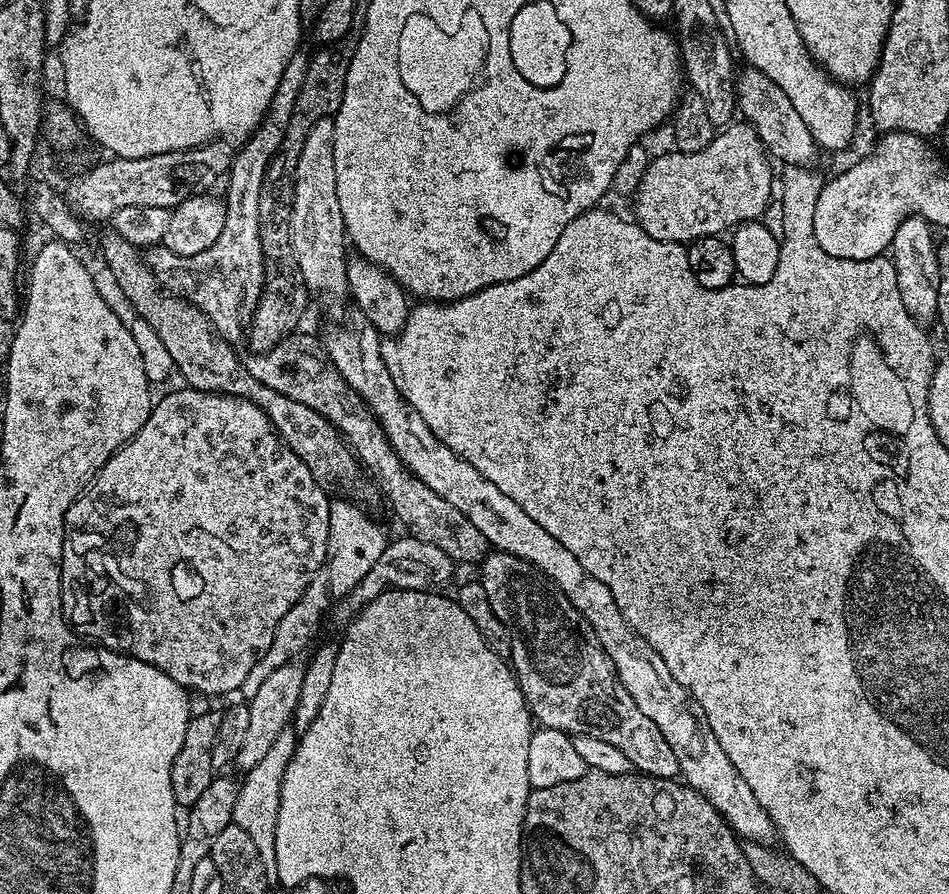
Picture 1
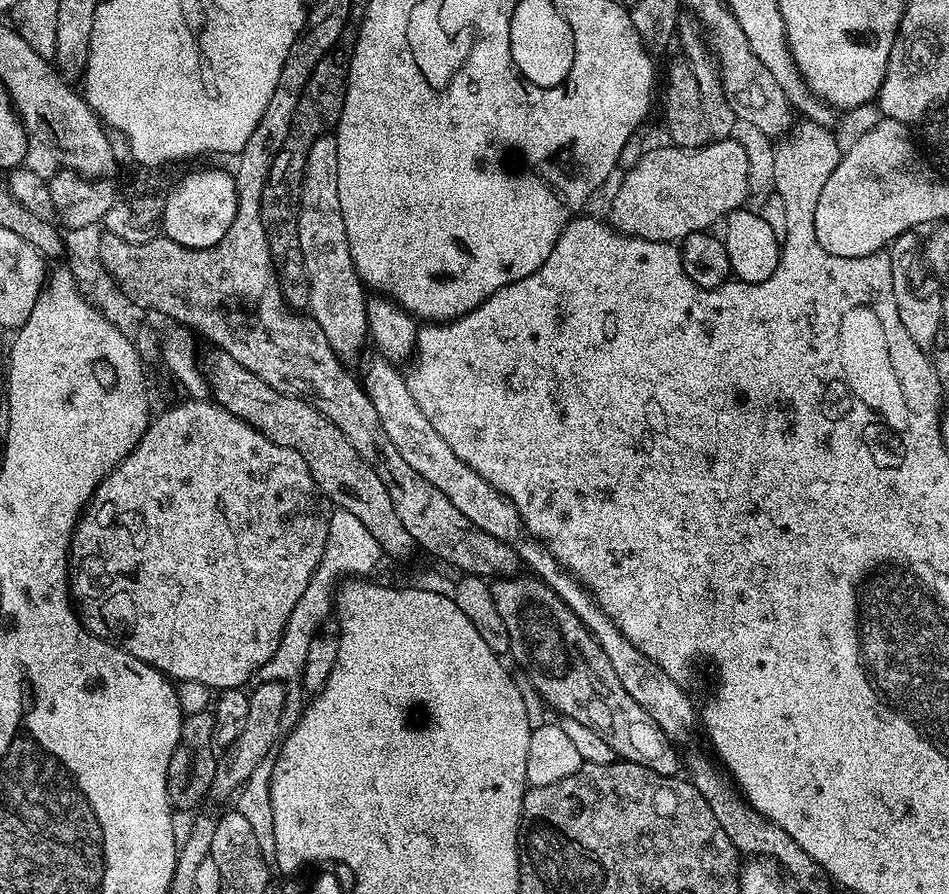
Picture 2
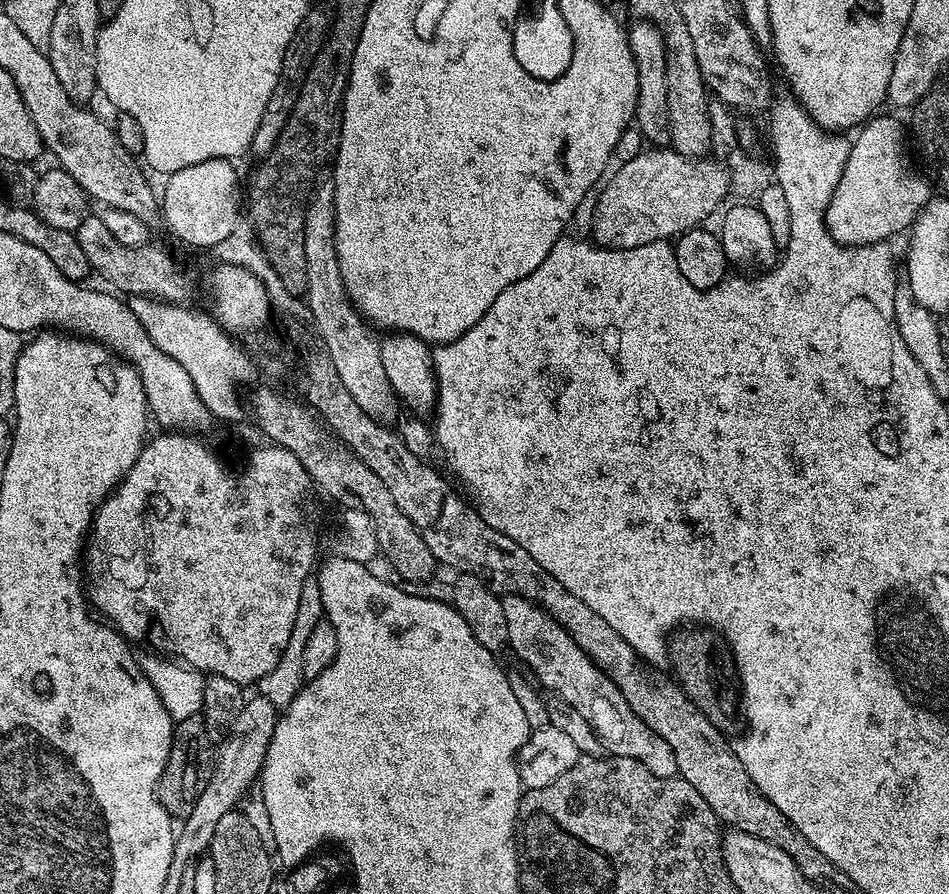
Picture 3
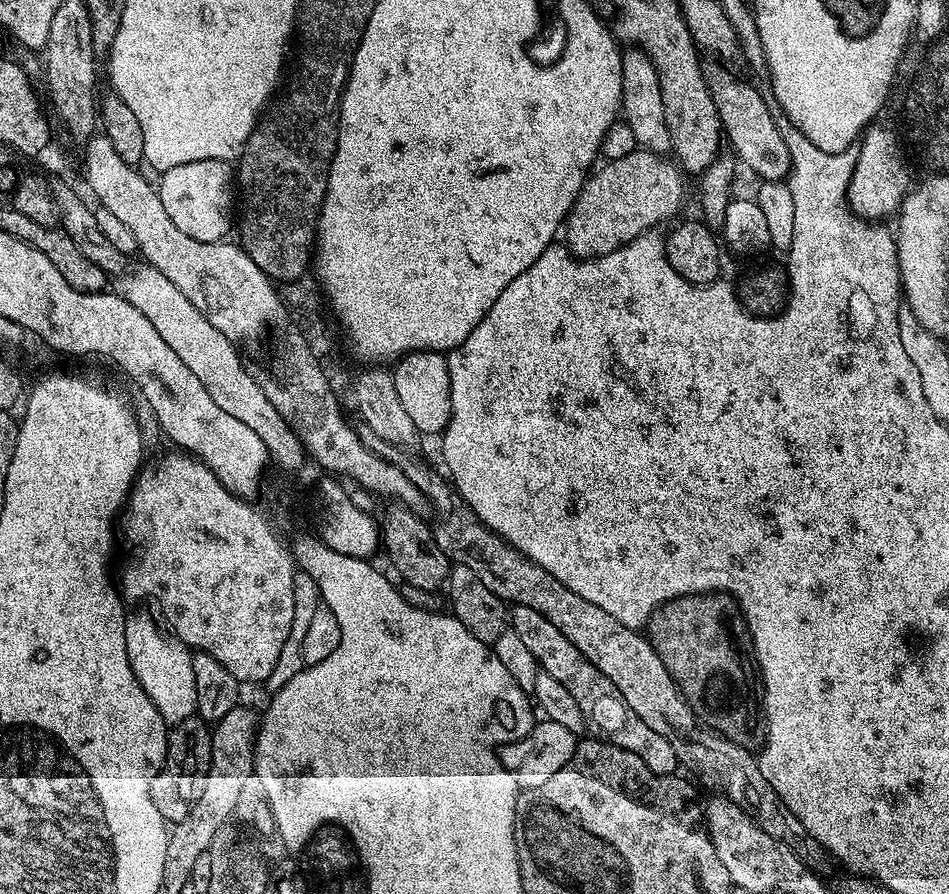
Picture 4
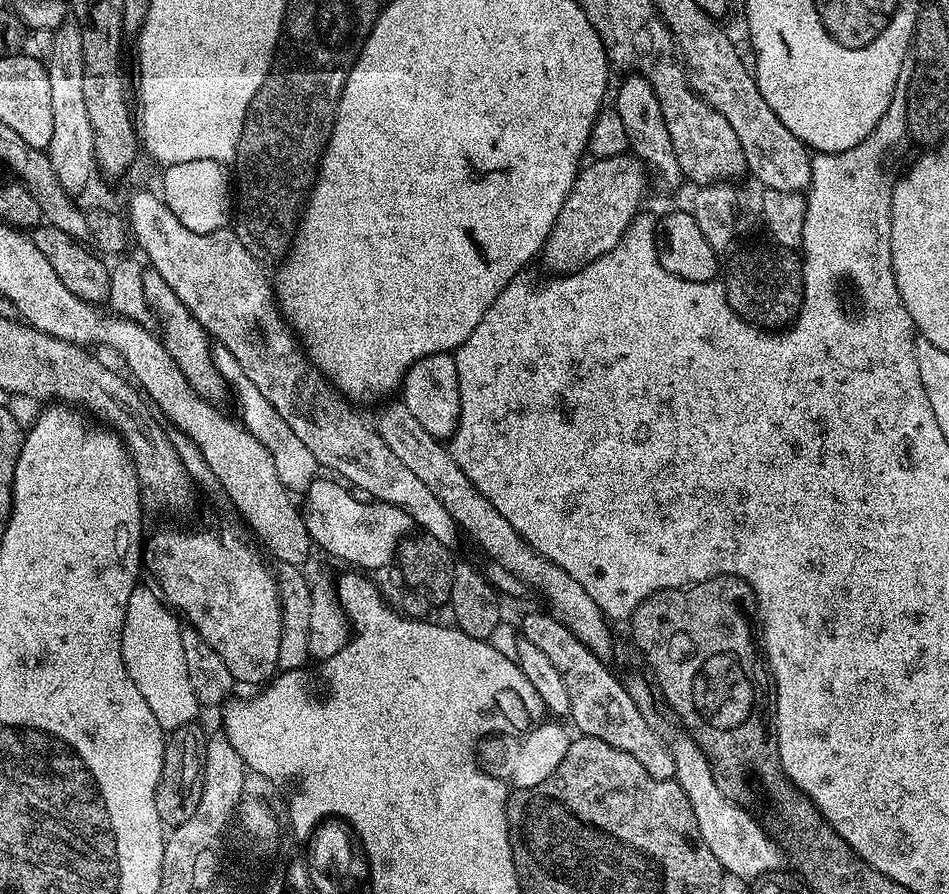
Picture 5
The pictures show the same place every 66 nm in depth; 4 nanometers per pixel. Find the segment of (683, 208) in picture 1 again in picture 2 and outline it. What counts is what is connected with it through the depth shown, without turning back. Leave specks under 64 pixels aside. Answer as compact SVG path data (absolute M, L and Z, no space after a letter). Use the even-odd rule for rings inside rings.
M736 138L728 140L718 140L709 142L703 148L697 148L689 151L687 148L677 148L667 146L668 148L649 147L644 153L644 157L635 164L634 167L627 169L623 173L624 181L616 188L616 193L612 196L612 217L610 223L617 232L622 232L626 236L641 236L644 240L662 240L665 242L683 242L687 236L695 232L703 232L711 229L712 223L723 221L729 212L735 212L736 209L745 207L748 196L748 152L739 144Z

